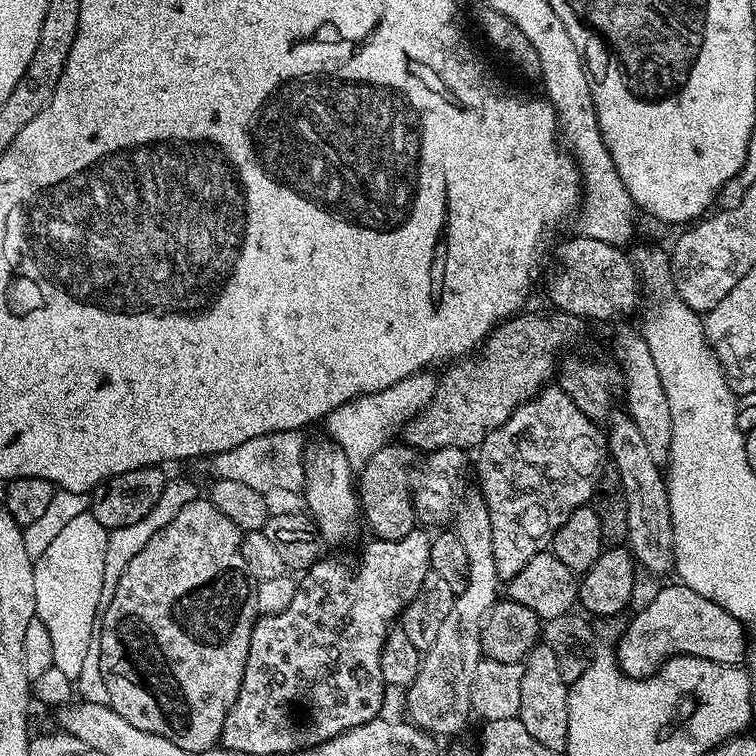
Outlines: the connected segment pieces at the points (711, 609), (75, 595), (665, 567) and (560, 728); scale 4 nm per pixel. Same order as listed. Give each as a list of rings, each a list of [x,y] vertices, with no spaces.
[[[681,582],[664,588],[632,621],[614,647],[616,667],[632,680],[654,675],[672,656],[697,656],[725,666],[741,665],[748,654],[750,638],[735,618],[722,614],[718,605]]]
[[[91,511],[79,514],[71,519],[54,537],[54,542],[34,560],[34,602],[36,603],[36,619],[50,630],[52,639],[52,667],[62,670],[66,678],[73,682],[82,674],[82,662],[86,659],[86,650],[90,650],[90,642],[98,628],[98,598],[101,597],[103,570],[105,569],[106,544],[109,529],[92,516]]]
[[[616,410],[611,413],[606,424],[606,439],[608,441],[608,455],[611,467],[618,470],[622,478],[622,490],[626,494],[626,510],[628,511],[628,538],[627,547],[630,549],[635,563],[640,564],[648,572],[669,572],[674,568],[672,558],[672,547],[674,546],[674,534],[672,533],[672,515],[670,514],[670,502],[668,501],[668,485],[665,473],[659,465],[656,465],[654,458],[650,458],[649,449],[641,431],[634,424],[627,411]]]
[[[543,642],[537,643],[523,661],[522,702],[520,703],[519,720],[526,726],[526,734],[534,738],[534,742],[542,742],[546,750],[554,750],[558,754],[564,752],[568,741],[568,690],[562,673],[558,670],[558,661],[554,658],[554,650],[550,650]]]

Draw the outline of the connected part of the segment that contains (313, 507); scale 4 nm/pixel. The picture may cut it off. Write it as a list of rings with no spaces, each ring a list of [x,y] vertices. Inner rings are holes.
[[[325,442],[325,444],[316,444],[307,449],[306,455],[304,457],[304,486],[302,489],[302,497],[304,496],[304,500],[308,503],[308,508],[306,507],[307,515],[310,517],[312,521],[316,523],[316,529],[320,531],[320,539],[323,541],[325,545],[328,544],[344,544],[348,539],[351,538],[352,535],[356,532],[356,520],[358,524],[358,517],[361,515],[360,511],[360,502],[358,499],[358,484],[354,479],[354,469],[351,468],[348,464],[348,459],[344,457],[343,452],[340,451],[339,448],[336,447],[335,444],[331,442]]]

